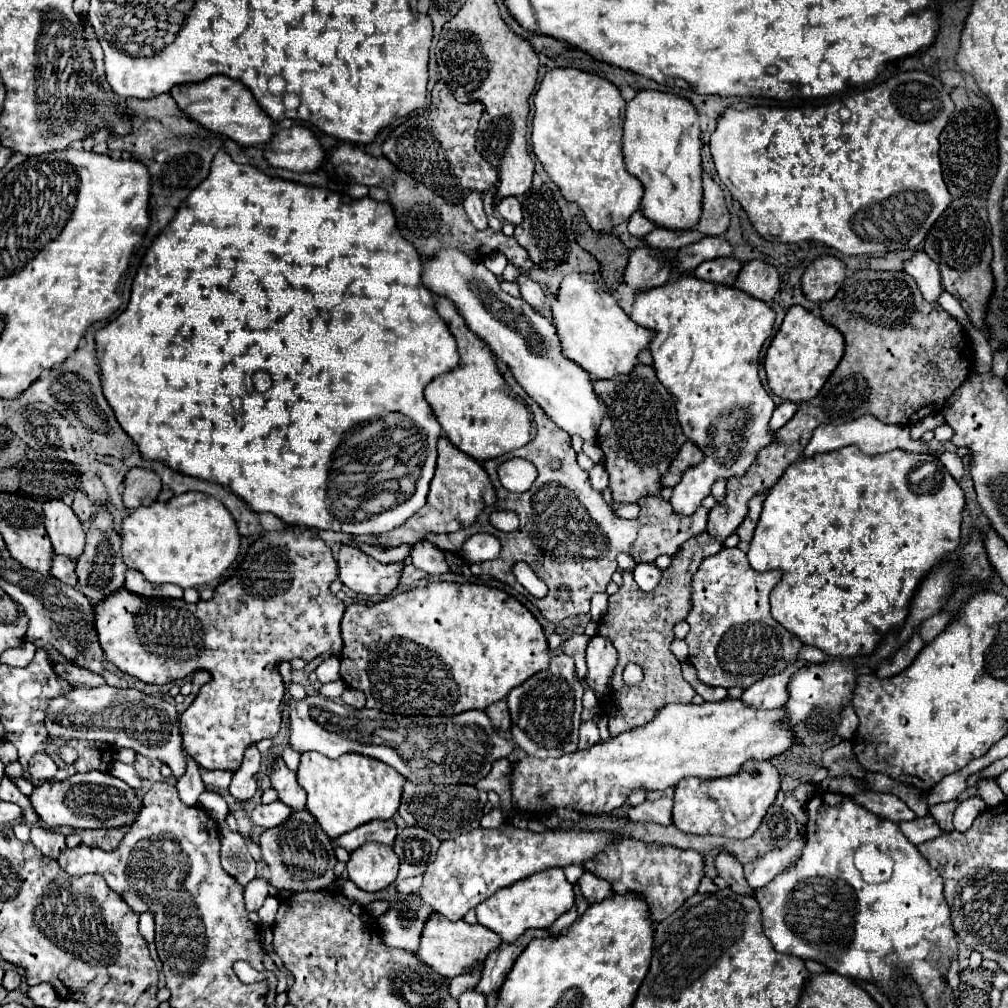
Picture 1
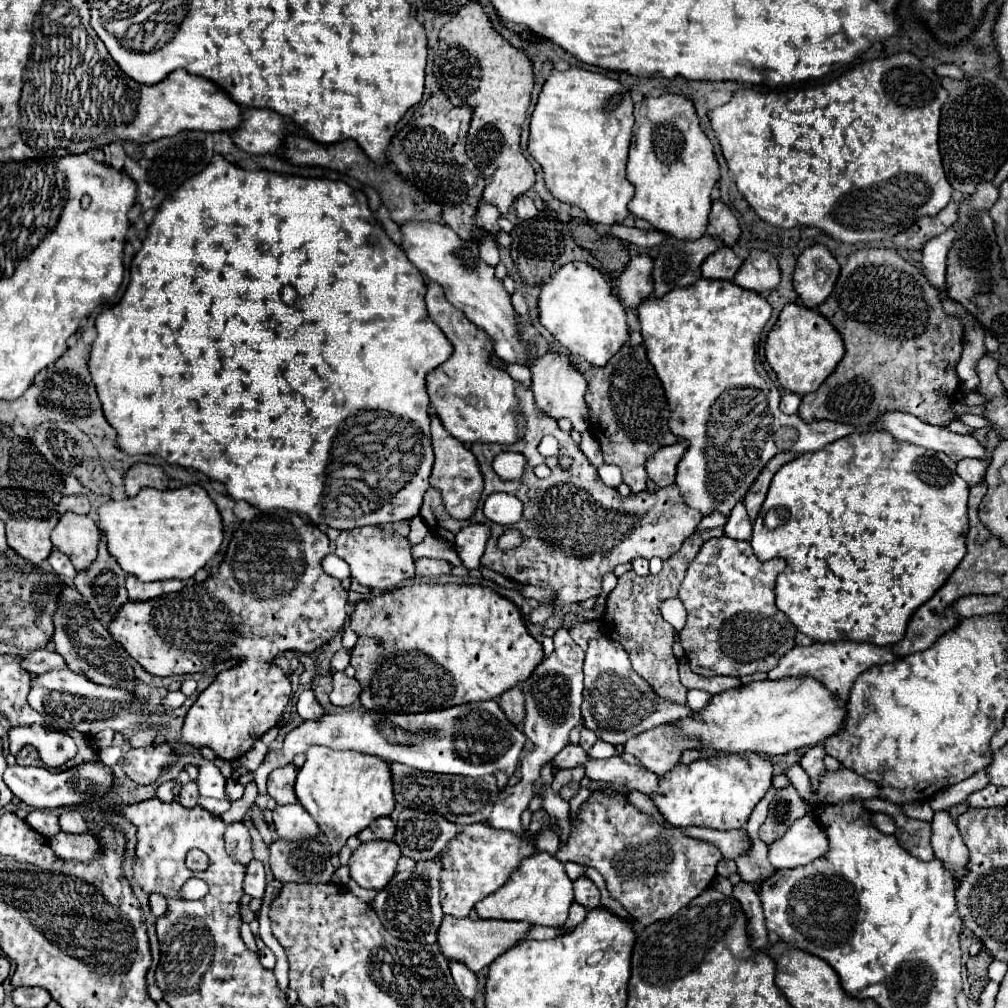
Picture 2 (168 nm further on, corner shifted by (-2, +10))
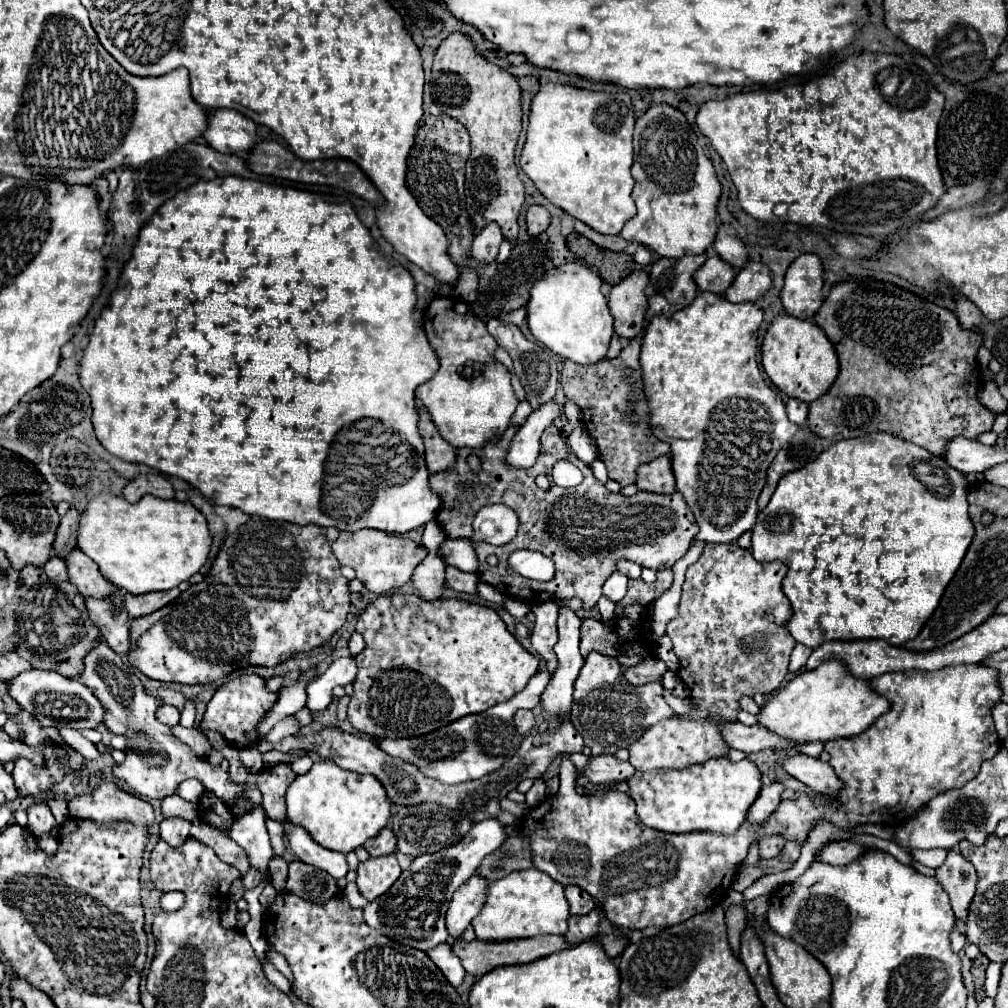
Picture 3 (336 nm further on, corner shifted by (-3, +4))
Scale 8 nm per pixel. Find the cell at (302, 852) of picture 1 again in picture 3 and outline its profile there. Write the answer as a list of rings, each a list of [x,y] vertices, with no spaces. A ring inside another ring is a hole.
[[[292,862],[288,866],[288,882],[286,890],[300,896],[306,902],[324,904],[330,898],[338,896],[336,880],[330,874],[324,874],[322,870],[316,870],[314,866],[308,866],[304,862]]]

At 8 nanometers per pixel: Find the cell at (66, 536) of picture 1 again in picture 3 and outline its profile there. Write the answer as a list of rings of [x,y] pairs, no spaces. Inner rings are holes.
[[[74,550],[66,558],[70,582],[78,588],[78,592],[84,598],[108,598],[114,594],[114,588],[110,582],[104,582],[104,576],[100,574],[98,566],[86,556],[80,554],[80,550]]]

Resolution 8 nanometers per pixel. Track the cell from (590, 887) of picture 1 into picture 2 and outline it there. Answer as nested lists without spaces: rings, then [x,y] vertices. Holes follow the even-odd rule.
[[[579,876],[575,882],[575,900],[583,904],[587,910],[595,908],[601,902],[601,890],[595,886],[595,882],[587,876]]]

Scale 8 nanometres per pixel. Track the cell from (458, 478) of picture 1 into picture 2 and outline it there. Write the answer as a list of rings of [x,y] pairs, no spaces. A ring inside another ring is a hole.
[[[431,410],[431,438],[433,438],[433,452],[435,452],[435,464],[433,464],[433,474],[431,474],[431,486],[437,488],[443,496],[443,506],[453,516],[455,520],[469,520],[475,514],[477,502],[483,492],[483,476],[479,470],[479,462],[473,456],[473,452],[453,438],[441,424],[439,416]]]

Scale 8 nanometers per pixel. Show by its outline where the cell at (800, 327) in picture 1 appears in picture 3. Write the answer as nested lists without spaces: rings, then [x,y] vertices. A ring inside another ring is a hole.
[[[780,314],[772,320],[772,324],[764,334],[762,368],[780,392],[810,404],[822,394],[826,394],[832,382],[836,380],[838,358],[836,358],[836,350],[832,348],[832,342],[824,338],[824,332],[814,322]]]

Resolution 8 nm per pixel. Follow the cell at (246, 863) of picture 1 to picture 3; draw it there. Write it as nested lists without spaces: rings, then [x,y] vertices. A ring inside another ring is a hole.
[[[196,820],[190,828],[190,836],[194,840],[210,846],[222,862],[226,862],[226,864],[234,866],[236,870],[240,870],[242,876],[248,872],[250,862],[248,862],[244,850],[234,840],[230,840],[226,834],[222,834],[220,830],[212,830],[212,826],[204,826],[204,822]]]

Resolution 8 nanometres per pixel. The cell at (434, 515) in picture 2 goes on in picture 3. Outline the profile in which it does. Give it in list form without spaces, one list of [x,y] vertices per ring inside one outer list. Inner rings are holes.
[[[508,428],[500,440],[488,442],[482,452],[466,448],[456,450],[456,462],[444,472],[430,476],[430,486],[436,494],[442,496],[442,510],[436,516],[440,528],[448,538],[472,538],[472,520],[482,506],[488,504],[504,504],[510,506],[520,518],[518,536],[506,546],[490,546],[484,542],[474,542],[474,550],[478,556],[478,576],[484,584],[494,586],[502,596],[520,600],[528,606],[546,600],[562,600],[562,598],[580,598],[584,602],[584,610],[592,610],[600,598],[602,584],[612,574],[612,566],[620,558],[628,558],[642,568],[664,570],[672,568],[676,560],[680,560],[694,536],[698,534],[698,524],[694,520],[692,510],[684,498],[674,494],[652,494],[652,492],[636,492],[634,496],[612,494],[606,490],[602,482],[598,482],[592,470],[568,454],[564,446],[564,436],[558,428],[546,428],[540,438],[540,456],[536,464],[528,470],[512,470],[504,462],[504,454],[510,438],[518,428]],[[476,454],[480,458],[480,472],[472,476],[472,468],[468,466],[468,456]],[[558,460],[568,460],[578,466],[584,474],[584,482],[576,488],[558,488],[552,484],[550,492],[544,492],[536,486],[536,476],[546,474],[552,476],[552,466]],[[514,550],[536,550],[548,556],[556,564],[556,576],[550,582],[538,582],[520,576],[508,566],[508,556]],[[496,554],[500,564],[488,566],[486,556]]]

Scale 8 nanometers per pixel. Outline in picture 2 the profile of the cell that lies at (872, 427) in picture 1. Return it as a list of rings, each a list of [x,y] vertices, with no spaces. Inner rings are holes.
[[[701,278],[687,288],[673,288],[663,298],[647,298],[637,308],[643,344],[647,350],[649,362],[655,366],[659,380],[663,382],[665,396],[671,408],[669,428],[675,436],[685,438],[689,448],[677,466],[677,486],[689,508],[697,508],[701,514],[719,510],[725,516],[729,510],[743,500],[745,492],[759,476],[763,466],[779,452],[807,454],[825,448],[827,444],[849,436],[851,432],[889,432],[897,442],[911,442],[935,452],[945,452],[953,462],[961,458],[983,458],[985,450],[973,436],[963,436],[949,432],[943,426],[931,426],[919,418],[903,412],[885,412],[879,414],[871,426],[849,426],[829,420],[805,422],[799,416],[787,416],[779,410],[781,392],[769,380],[765,368],[757,360],[757,342],[759,336],[771,318],[771,304],[757,292],[739,288],[727,280]]]

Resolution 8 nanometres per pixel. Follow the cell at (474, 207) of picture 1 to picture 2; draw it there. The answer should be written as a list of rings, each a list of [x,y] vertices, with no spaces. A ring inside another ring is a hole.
[[[479,204],[479,208],[477,208],[477,224],[483,228],[483,230],[487,230],[487,232],[493,232],[493,234],[497,234],[499,232],[499,224],[497,224],[497,220],[499,220],[499,210],[495,208],[495,206],[491,206],[491,204]]]

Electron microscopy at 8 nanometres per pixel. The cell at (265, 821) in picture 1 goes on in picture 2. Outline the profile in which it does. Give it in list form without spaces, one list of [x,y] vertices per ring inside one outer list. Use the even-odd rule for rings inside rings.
[[[285,804],[273,810],[275,832],[285,840],[307,840],[317,838],[319,828],[311,814],[301,804]]]

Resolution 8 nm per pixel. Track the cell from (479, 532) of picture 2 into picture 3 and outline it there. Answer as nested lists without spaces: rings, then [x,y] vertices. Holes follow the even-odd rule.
[[[456,538],[444,540],[438,548],[438,554],[448,566],[456,566],[464,572],[476,572],[476,552],[472,550],[472,542]]]

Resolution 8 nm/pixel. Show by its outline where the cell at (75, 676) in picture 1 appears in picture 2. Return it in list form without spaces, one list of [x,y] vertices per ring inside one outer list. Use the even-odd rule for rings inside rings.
[[[35,650],[31,652],[27,658],[23,658],[23,666],[29,668],[31,674],[45,674],[45,672],[51,672],[51,670],[61,670],[61,668],[67,668],[67,662],[53,650]]]

